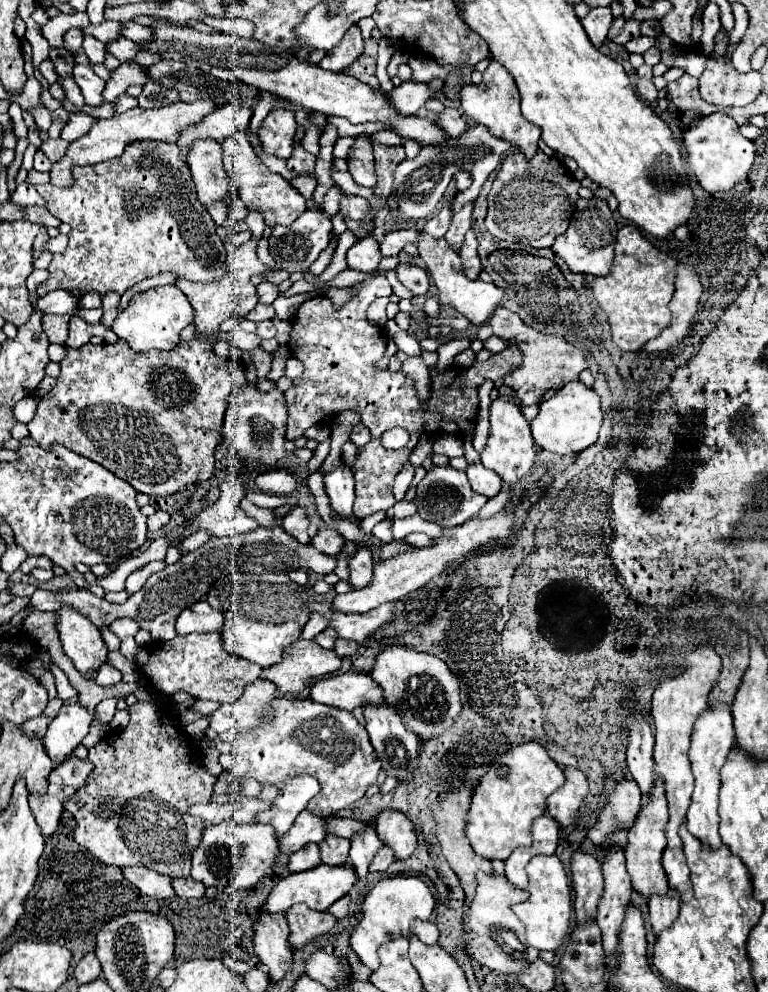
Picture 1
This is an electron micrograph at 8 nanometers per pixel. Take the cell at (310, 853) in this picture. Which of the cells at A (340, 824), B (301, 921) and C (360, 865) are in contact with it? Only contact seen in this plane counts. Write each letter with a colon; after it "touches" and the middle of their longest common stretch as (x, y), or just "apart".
A: apart
B: apart
C: apart

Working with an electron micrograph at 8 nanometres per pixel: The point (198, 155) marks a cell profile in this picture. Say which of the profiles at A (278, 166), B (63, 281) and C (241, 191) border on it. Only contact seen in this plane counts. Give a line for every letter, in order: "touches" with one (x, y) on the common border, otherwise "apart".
A: apart
B: touches (193, 183)
C: touches (224, 167)

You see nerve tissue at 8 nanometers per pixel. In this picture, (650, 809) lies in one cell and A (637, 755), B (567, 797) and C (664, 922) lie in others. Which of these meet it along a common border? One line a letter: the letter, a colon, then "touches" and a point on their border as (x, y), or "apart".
A: touches (652, 789)
B: apart
C: touches (658, 894)

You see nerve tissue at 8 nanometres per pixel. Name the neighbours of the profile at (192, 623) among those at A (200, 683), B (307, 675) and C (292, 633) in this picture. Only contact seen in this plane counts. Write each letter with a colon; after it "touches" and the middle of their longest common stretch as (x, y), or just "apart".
A: touches (200, 632)
B: apart
C: touches (217, 611)

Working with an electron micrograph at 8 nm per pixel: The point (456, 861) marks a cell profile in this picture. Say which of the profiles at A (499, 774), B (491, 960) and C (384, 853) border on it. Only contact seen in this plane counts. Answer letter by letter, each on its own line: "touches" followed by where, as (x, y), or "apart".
A: touches (465, 831)
B: touches (473, 899)
C: apart

